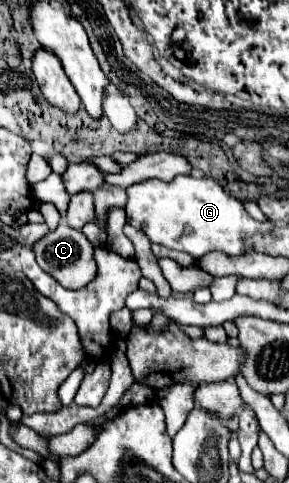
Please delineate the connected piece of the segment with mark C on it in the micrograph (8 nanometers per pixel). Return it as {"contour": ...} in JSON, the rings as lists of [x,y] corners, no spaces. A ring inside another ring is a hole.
{"contour":[[[64,220],[56,230],[52,230],[48,236],[36,242],[32,248],[36,252],[38,266],[44,272],[48,272],[52,278],[56,278],[64,288],[84,288],[96,276],[96,262],[92,256],[94,246],[86,240],[86,236],[80,230],[66,226]]]}

